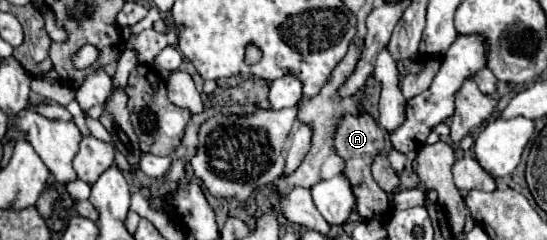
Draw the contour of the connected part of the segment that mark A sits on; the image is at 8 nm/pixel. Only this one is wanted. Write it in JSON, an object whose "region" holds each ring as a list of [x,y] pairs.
{"region":[[[369,114],[359,116],[345,116],[343,124],[339,124],[335,132],[335,148],[345,158],[345,176],[351,180],[351,186],[355,188],[357,198],[357,212],[367,220],[385,220],[389,216],[389,196],[377,186],[377,182],[371,176],[371,164],[373,158],[383,150],[385,146],[385,134],[379,130],[375,120]]]}

